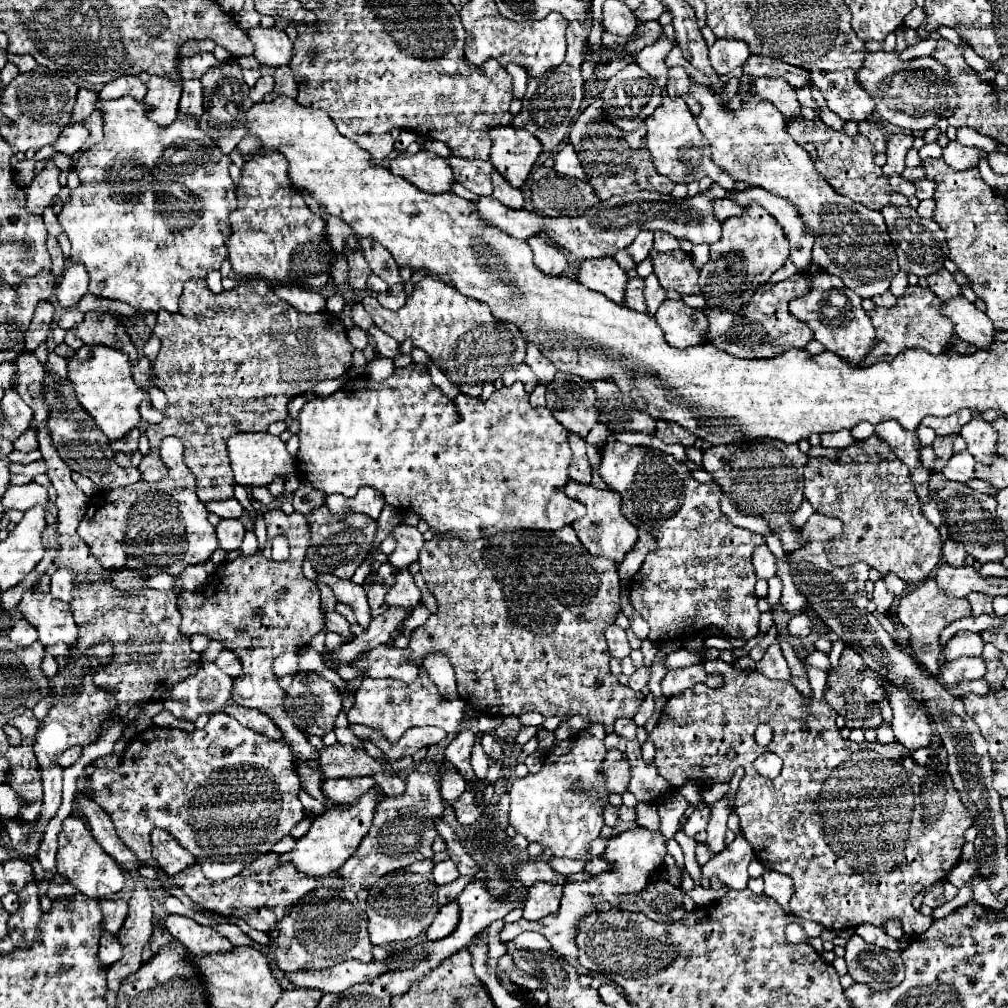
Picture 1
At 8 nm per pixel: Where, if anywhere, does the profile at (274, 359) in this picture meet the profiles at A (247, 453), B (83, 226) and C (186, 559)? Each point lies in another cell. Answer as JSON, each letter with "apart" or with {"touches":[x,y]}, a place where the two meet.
{"A":{"touches":[226,449]},"B":{"touches":[179,297]},"C":{"touches":[194,481]}}

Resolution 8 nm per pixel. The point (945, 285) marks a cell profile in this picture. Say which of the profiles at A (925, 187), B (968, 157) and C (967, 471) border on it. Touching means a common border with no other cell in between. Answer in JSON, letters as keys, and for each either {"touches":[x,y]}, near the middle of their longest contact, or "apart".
{"A":"apart","B":"apart","C":"apart"}

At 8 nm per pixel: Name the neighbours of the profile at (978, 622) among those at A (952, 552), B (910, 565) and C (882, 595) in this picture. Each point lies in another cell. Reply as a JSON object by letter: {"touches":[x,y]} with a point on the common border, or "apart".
{"A":"apart","B":"apart","C":"apart"}

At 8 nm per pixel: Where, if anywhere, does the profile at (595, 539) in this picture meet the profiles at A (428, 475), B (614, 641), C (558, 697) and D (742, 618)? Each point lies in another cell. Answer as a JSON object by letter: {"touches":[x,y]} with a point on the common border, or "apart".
{"A":{"touches":[577,500]},"B":"apart","C":{"touches":[588,550]},"D":{"touches":[621,509]}}

